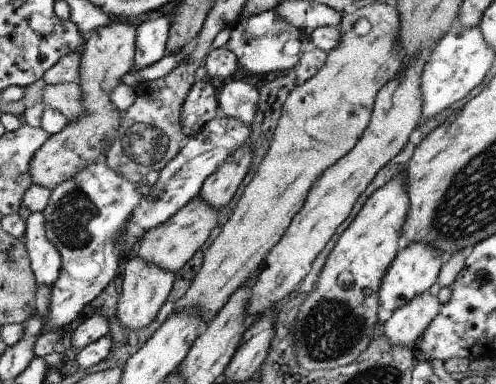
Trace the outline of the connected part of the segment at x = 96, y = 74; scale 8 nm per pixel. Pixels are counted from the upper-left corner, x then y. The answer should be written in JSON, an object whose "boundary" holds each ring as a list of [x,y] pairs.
{"boundary":[[[112,19],[108,27],[94,29],[85,39],[79,55],[77,86],[84,105],[84,114],[68,121],[66,125],[40,146],[28,163],[28,175],[32,184],[54,189],[60,183],[72,179],[78,171],[88,167],[88,163],[98,163],[104,157],[107,146],[115,138],[116,129],[121,122],[122,113],[116,109],[108,95],[110,89],[120,84],[121,77],[133,67],[136,28],[126,20]]]}

